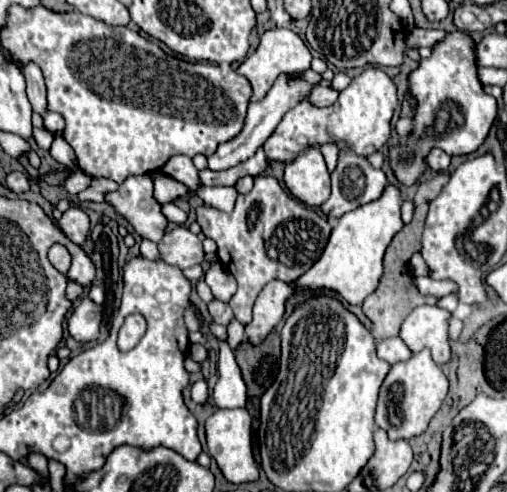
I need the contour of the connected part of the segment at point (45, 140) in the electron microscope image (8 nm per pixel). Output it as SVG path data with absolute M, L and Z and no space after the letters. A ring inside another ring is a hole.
M33 129L33 139L41 149L49 149L51 141L53 141L53 135L49 131L45 131L45 129Z

